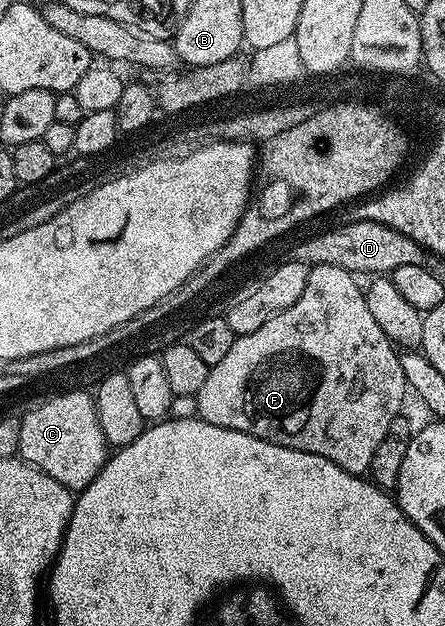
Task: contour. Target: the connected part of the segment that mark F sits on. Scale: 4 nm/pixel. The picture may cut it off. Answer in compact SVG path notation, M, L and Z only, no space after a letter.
M313 265L308 270L306 287L294 307L266 319L258 331L236 338L234 347L217 365L211 366L206 383L195 395L195 412L200 420L254 435L294 451L322 455L338 463L342 471L367 474L374 451L390 431L390 423L401 416L406 384L397 346L374 323L364 289L350 271L333 265Z

